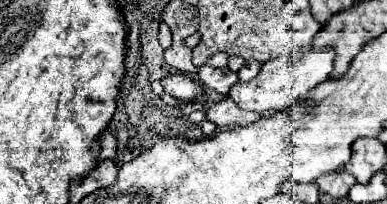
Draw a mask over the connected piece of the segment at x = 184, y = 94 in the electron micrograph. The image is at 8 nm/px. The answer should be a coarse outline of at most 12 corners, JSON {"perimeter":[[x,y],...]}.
{"perimeter":[[183,73],[161,79],[165,93],[181,101],[195,101],[203,85]]}

